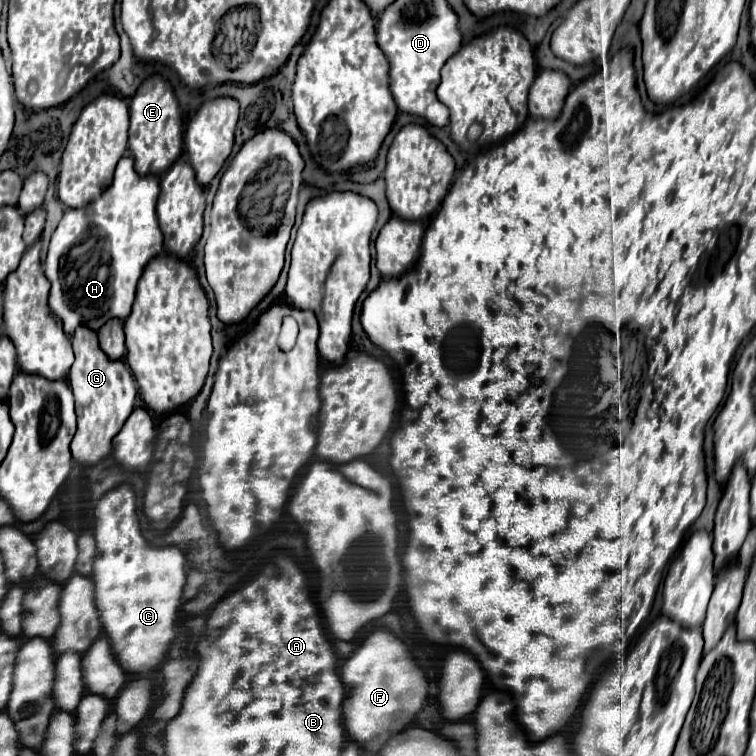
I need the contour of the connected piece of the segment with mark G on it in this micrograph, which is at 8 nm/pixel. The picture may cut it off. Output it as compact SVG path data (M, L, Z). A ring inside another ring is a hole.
M81 325L73 337L73 351L75 363L71 367L69 385L75 395L75 411L77 411L77 433L71 443L71 455L81 465L97 465L111 453L113 437L125 425L125 417L135 409L137 385L129 367L123 361L109 361L107 355L101 351L97 333Z

